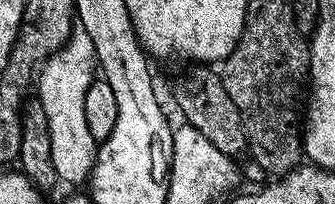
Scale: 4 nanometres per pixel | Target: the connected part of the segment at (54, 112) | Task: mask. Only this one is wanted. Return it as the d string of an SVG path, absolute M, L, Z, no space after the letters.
M74 27L69 41L58 52L40 65L35 76L35 96L41 100L50 131L51 160L57 171L57 179L69 184L77 184L88 177L93 169L95 141L87 132L87 112L85 99L87 90L98 75L99 65L95 54L95 42L83 27Z

